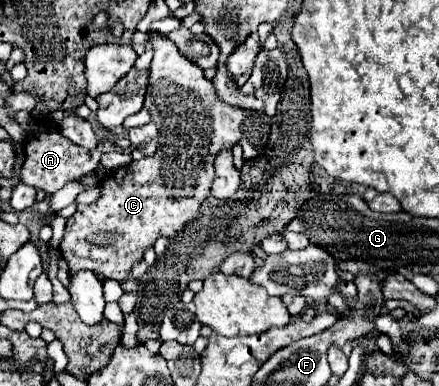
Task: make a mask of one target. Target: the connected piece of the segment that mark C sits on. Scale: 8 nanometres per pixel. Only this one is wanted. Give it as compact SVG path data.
M151 35L151 45L155 49L155 63L151 63L149 67L151 77L145 95L145 109L153 115L153 123L157 125L157 129L167 129L167 133L161 135L159 149L153 157L145 157L141 161L119 167L117 171L111 171L111 175L101 181L103 197L91 205L77 205L75 215L67 219L61 253L71 273L89 269L105 279L123 281L131 273L131 265L143 259L143 251L147 247L151 247L159 237L175 235L185 223L195 217L199 205L205 201L205 197L209 197L209 185L213 181L213 161L223 149L241 145L243 159L255 161L263 155L263 149L267 147L267 139L271 133L271 117L267 117L263 111L241 109L219 101L213 83L203 77L203 71L191 61L187 61L179 53L179 49L163 35Z

